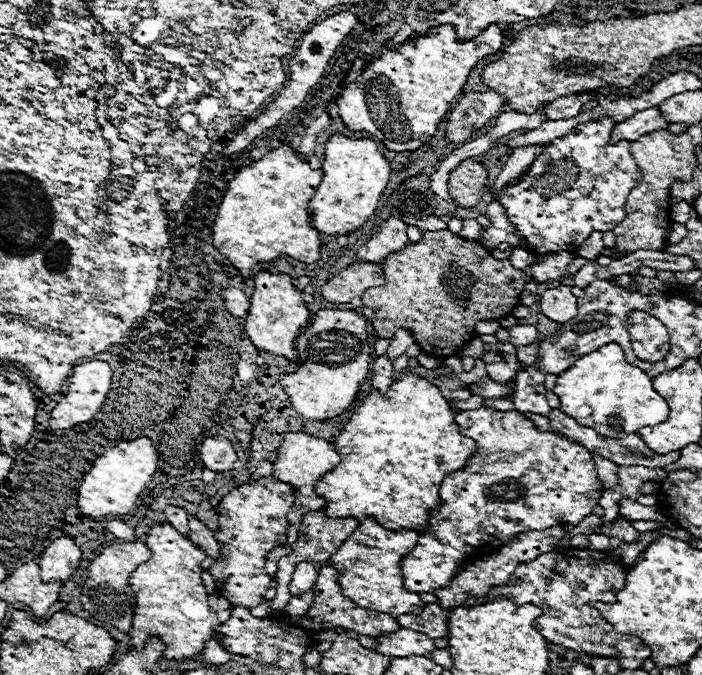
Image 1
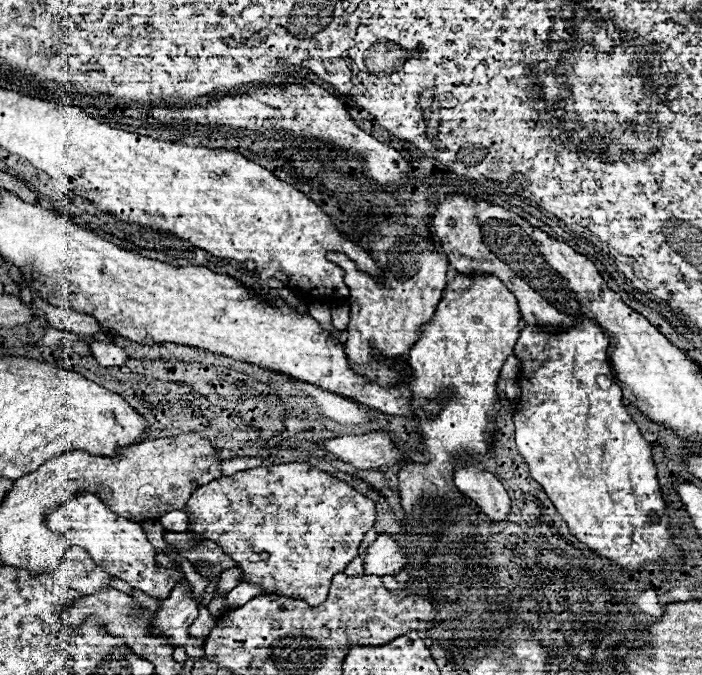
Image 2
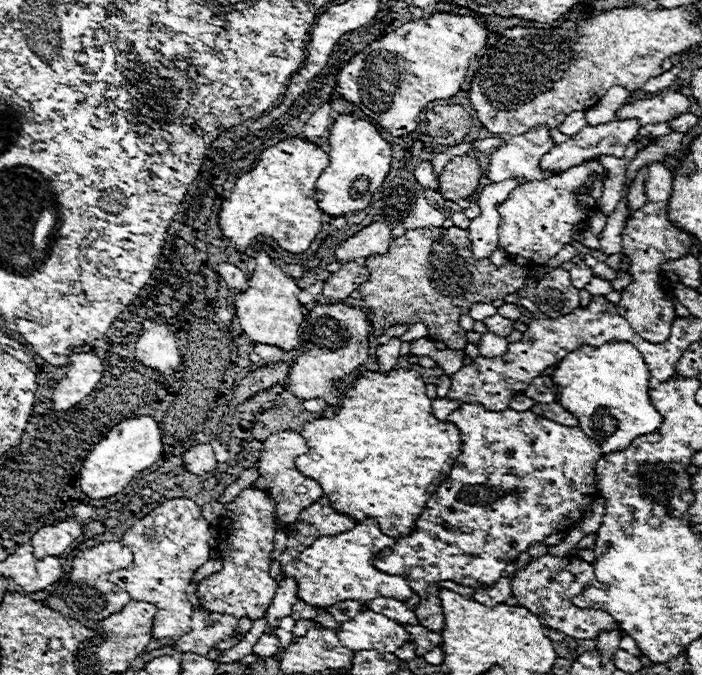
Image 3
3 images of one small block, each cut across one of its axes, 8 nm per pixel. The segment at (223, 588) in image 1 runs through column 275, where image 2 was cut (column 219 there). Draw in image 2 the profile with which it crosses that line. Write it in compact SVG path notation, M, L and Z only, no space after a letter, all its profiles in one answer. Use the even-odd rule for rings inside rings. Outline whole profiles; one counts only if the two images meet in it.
M274 464L244 470L232 476L222 476L204 486L198 486L188 500L188 528L192 536L216 542L242 572L240 582L256 584L264 594L298 596L310 606L322 604L328 598L330 582L336 572L358 556L358 546L364 534L374 526L374 502L356 492L346 482L308 464Z

